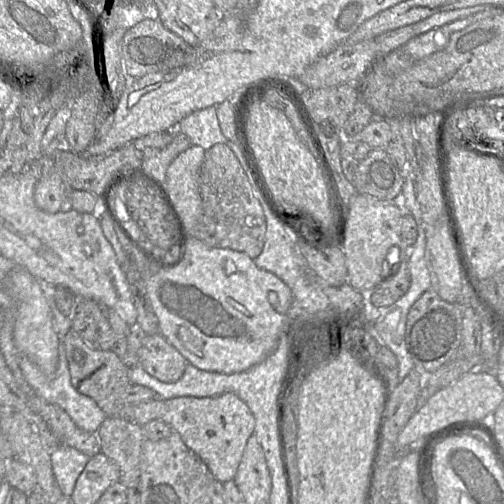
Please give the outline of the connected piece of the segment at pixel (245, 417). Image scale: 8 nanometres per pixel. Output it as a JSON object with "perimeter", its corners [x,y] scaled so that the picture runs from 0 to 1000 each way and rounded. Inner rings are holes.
{"perimeter":[[[458,778],[425,788],[308,790],[248,804],[238,813],[236,827],[282,845],[302,833],[331,839],[440,960],[464,950],[490,875],[506,849],[500,817],[470,784]]]}

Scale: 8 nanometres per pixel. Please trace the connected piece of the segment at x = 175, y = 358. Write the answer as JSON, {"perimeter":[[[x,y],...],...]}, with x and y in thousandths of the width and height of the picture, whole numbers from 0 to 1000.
{"perimeter":[[[317,661],[288,667],[272,698],[272,720],[300,746],[329,760],[353,756],[373,722]]]}

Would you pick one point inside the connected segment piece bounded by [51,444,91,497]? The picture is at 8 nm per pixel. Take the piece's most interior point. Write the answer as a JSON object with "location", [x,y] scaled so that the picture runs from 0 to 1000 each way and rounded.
{"location":[135,919]}

